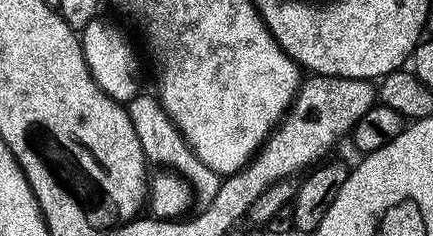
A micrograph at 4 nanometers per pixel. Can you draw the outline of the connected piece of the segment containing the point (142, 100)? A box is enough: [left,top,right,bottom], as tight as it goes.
[127,93,222,210]

